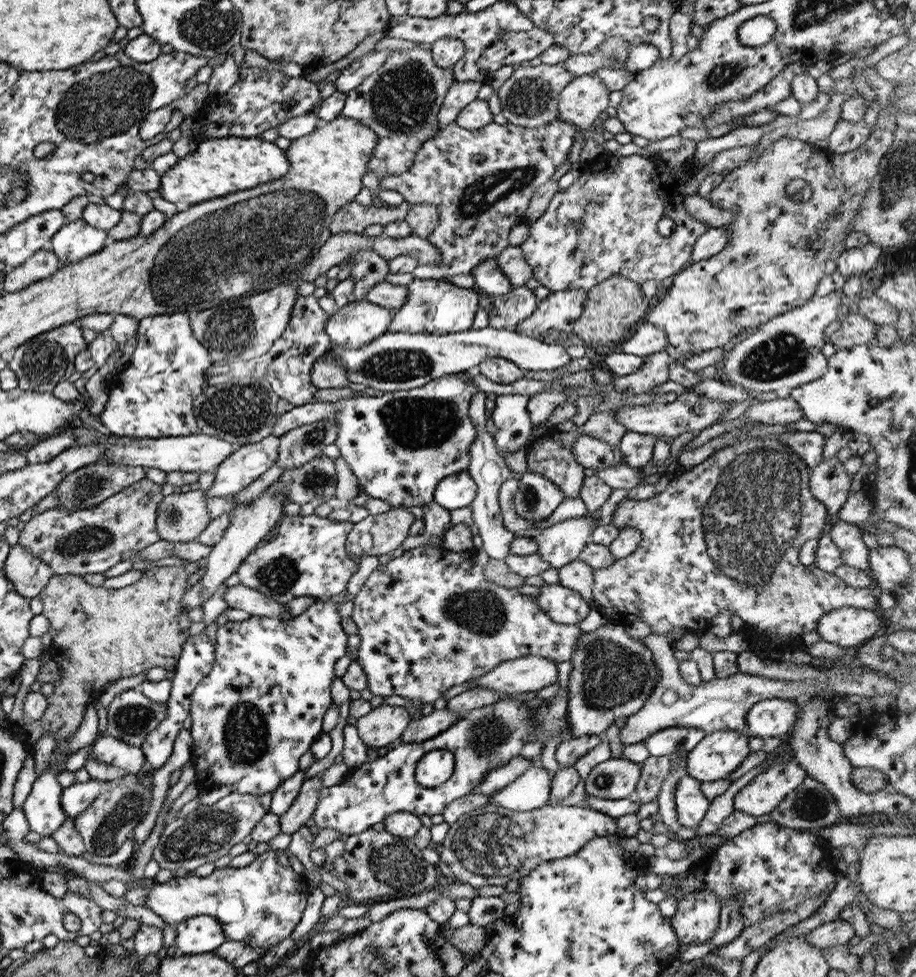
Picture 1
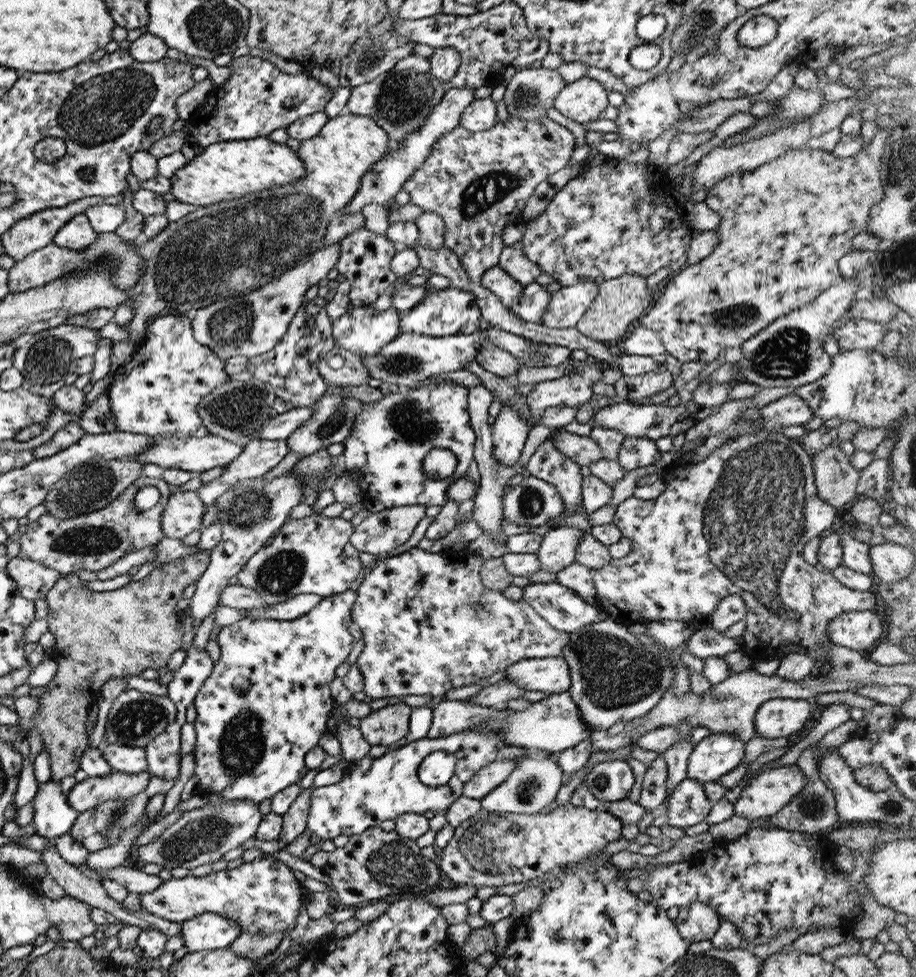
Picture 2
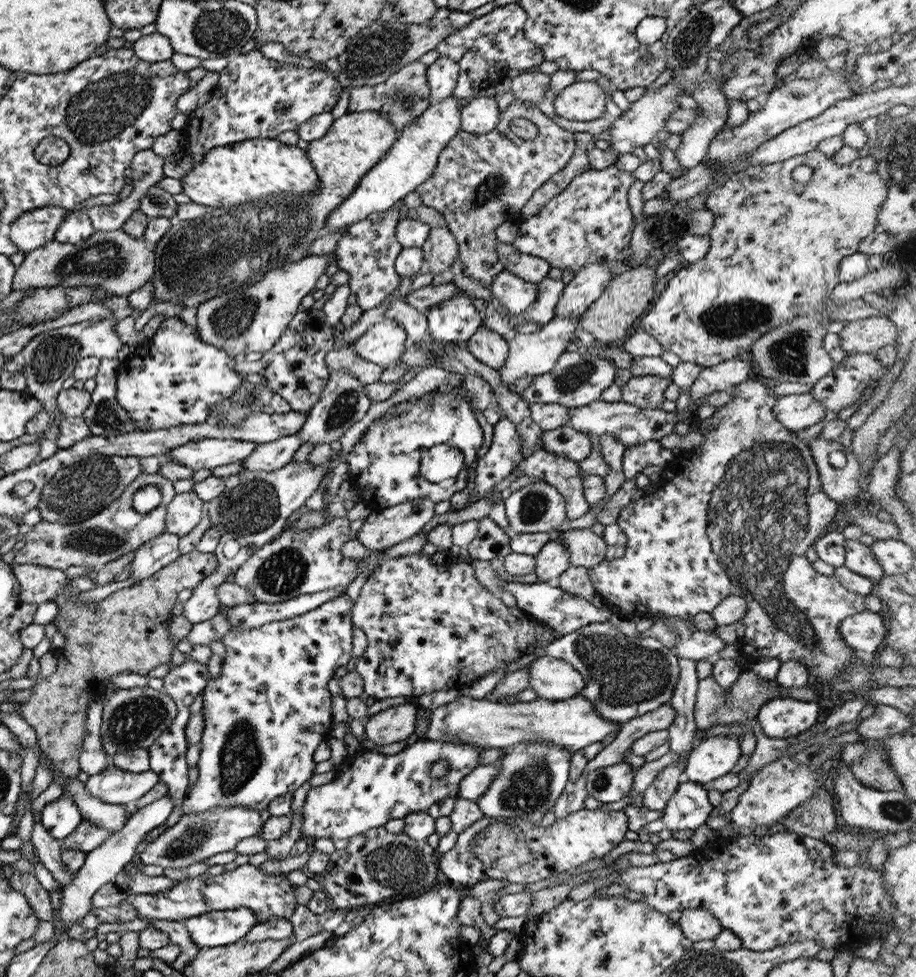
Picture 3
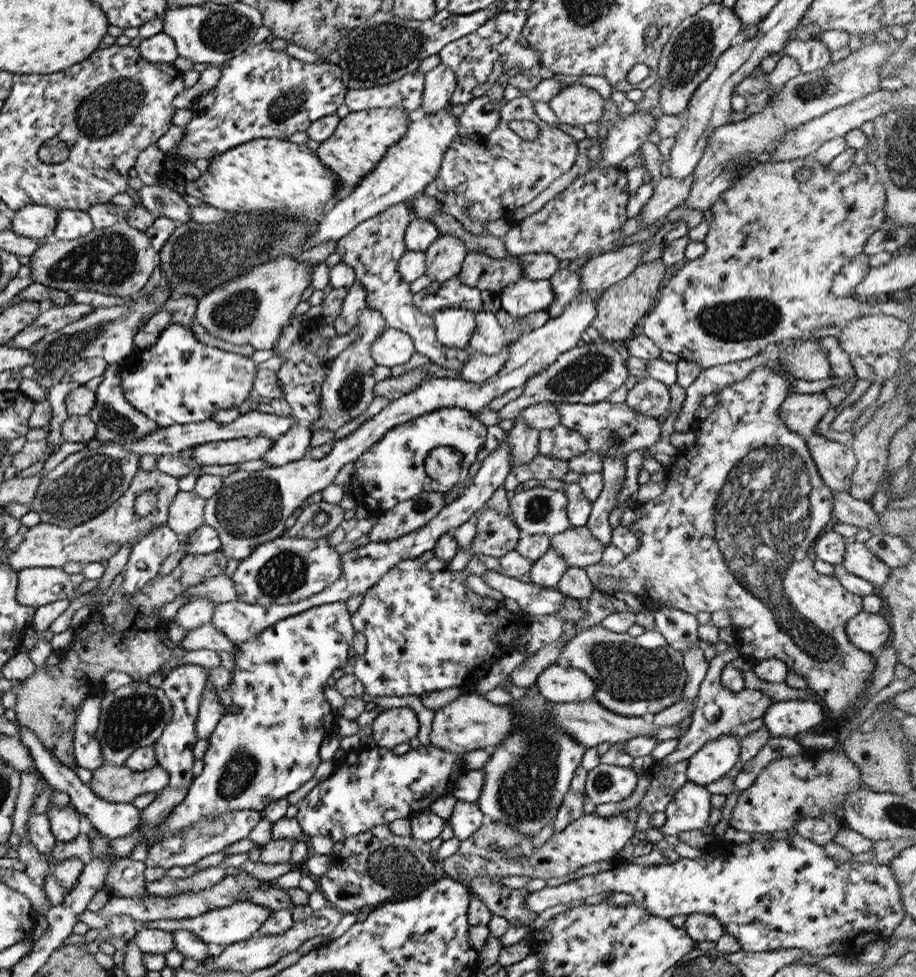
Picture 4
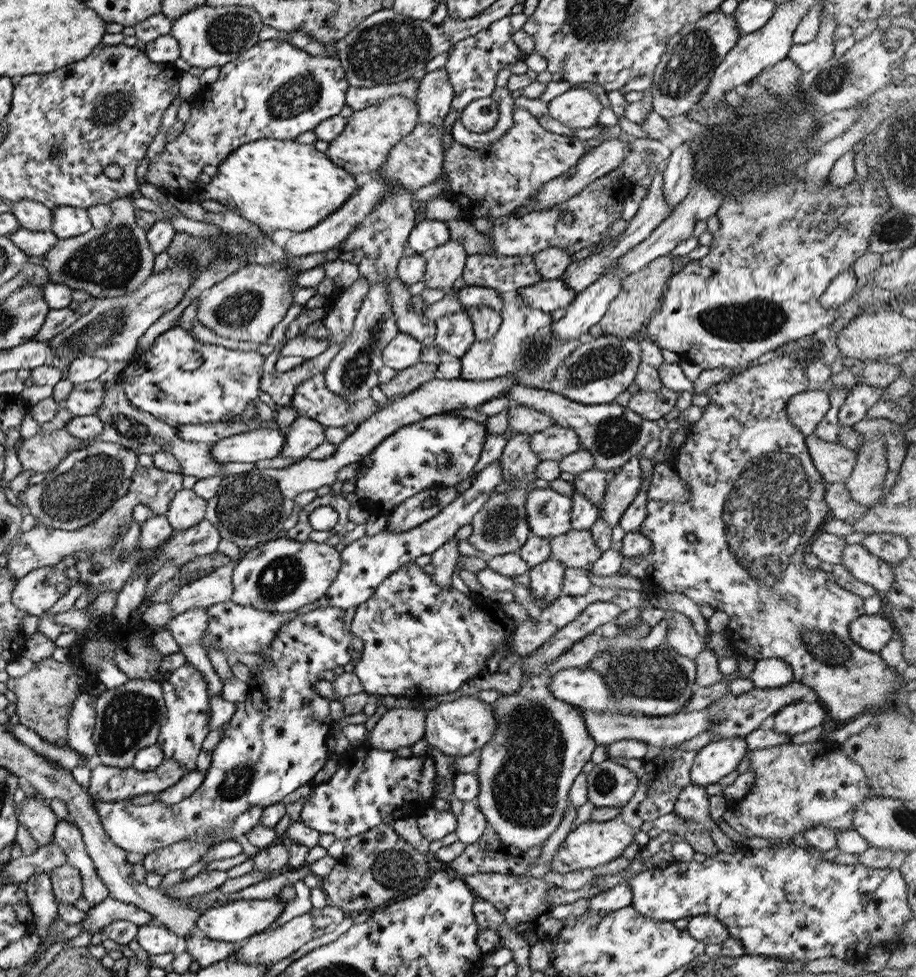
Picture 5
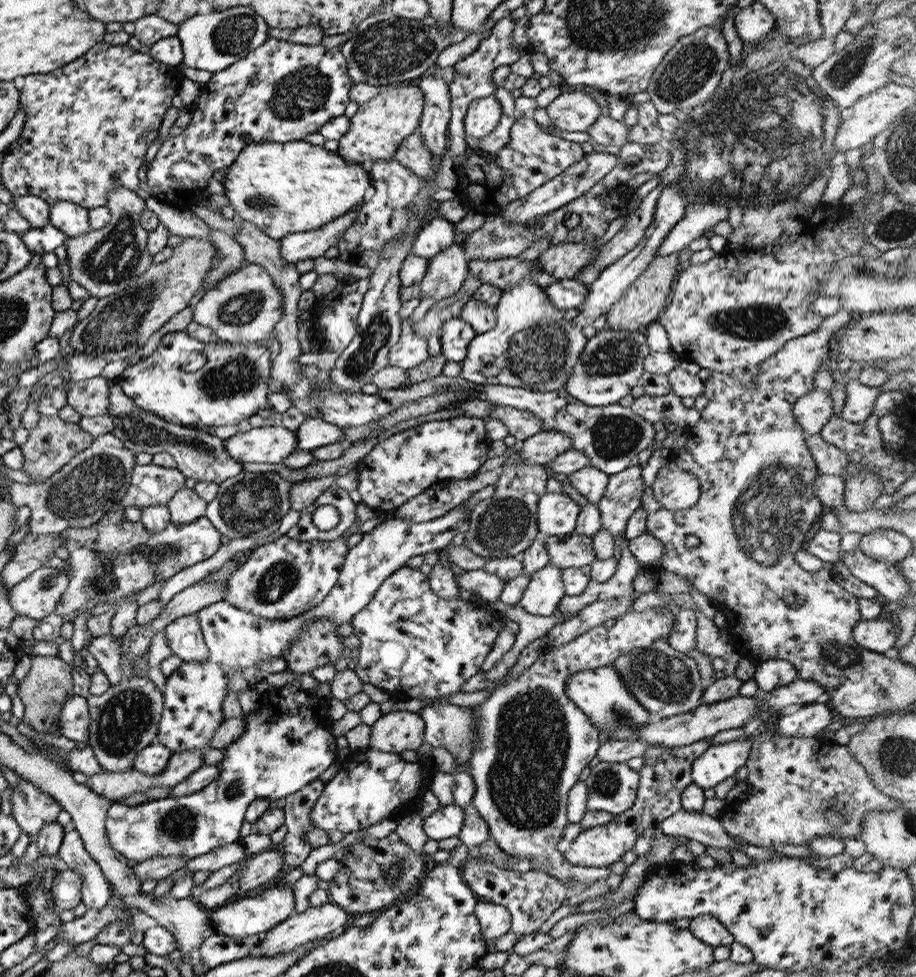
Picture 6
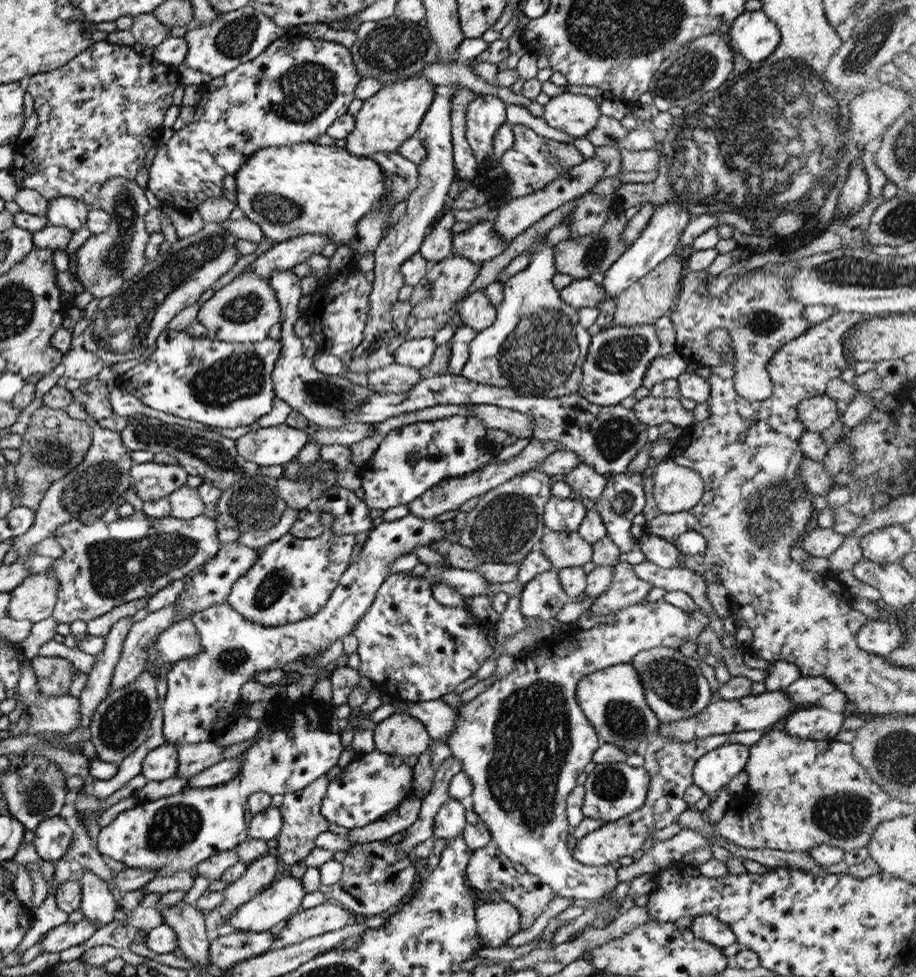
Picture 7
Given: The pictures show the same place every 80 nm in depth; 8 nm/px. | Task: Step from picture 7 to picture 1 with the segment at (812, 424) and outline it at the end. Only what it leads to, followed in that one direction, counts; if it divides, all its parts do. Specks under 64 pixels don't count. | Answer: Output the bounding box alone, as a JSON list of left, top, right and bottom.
[742,398,802,424]

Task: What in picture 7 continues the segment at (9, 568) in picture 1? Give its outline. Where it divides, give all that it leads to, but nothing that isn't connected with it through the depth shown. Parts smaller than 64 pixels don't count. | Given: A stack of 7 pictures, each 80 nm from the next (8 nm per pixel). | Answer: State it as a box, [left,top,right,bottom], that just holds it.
[4,571,58,623]

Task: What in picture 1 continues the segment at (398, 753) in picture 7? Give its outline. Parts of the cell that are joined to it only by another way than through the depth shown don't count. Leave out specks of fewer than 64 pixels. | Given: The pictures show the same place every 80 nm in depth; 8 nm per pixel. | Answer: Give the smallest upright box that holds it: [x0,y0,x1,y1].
[354,703,410,750]

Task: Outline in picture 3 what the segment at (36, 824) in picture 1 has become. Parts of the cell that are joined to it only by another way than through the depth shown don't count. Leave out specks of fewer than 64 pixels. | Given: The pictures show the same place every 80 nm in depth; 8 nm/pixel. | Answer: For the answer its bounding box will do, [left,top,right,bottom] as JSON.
[39,795,82,839]

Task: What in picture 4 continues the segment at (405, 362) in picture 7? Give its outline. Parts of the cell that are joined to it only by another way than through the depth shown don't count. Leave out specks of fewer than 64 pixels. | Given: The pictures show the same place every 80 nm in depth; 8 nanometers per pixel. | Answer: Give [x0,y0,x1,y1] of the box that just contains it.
[368,327,414,369]

